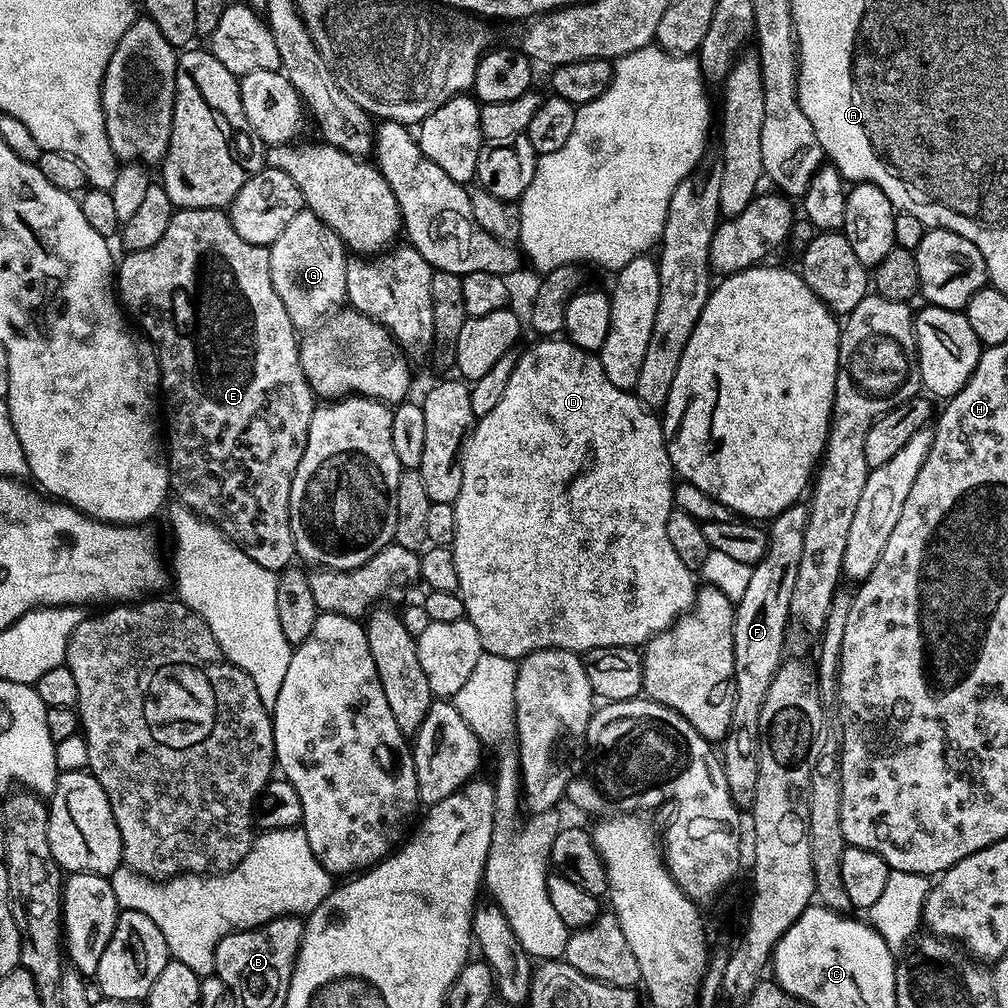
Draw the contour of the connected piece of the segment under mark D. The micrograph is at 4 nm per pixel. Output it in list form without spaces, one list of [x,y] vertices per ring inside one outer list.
[[[540,338],[535,342],[537,344],[533,348],[528,348],[524,353],[519,353],[516,356],[516,365],[502,390],[502,399],[498,401],[498,406],[494,406],[494,410],[490,410],[490,414],[477,419],[476,427],[469,434],[459,455],[462,466],[462,490],[454,505],[457,532],[454,534],[454,542],[450,547],[454,554],[454,566],[458,566],[458,591],[464,603],[464,615],[474,626],[474,630],[478,630],[478,638],[482,642],[485,652],[502,654],[502,658],[510,658],[517,662],[523,660],[525,656],[529,656],[534,650],[546,648],[561,648],[583,654],[595,648],[636,648],[643,646],[653,636],[667,632],[685,612],[692,611],[698,591],[698,583],[696,584],[695,578],[692,577],[695,576],[693,569],[682,566],[682,558],[678,558],[678,553],[674,551],[674,546],[670,546],[670,538],[666,534],[666,518],[670,518],[670,514],[674,511],[674,469],[668,457],[668,441],[664,438],[663,423],[658,419],[657,413],[653,409],[647,408],[632,392],[614,386],[614,382],[610,382],[610,378],[606,378],[606,370],[602,370],[599,355],[587,352],[567,338]]]

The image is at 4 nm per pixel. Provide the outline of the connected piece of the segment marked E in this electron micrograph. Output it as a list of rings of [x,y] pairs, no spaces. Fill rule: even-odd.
[[[182,208],[173,211],[170,226],[166,226],[166,234],[161,240],[146,250],[128,252],[125,257],[121,264],[119,261],[114,284],[118,289],[119,303],[139,325],[143,335],[152,341],[156,359],[160,362],[162,412],[166,417],[168,483],[171,491],[180,499],[177,501],[183,507],[215,524],[236,547],[254,558],[258,566],[266,566],[271,572],[279,573],[289,567],[296,556],[294,534],[290,530],[290,486],[294,482],[294,470],[298,470],[298,462],[302,462],[302,454],[306,450],[310,418],[314,411],[314,395],[299,365],[298,329],[290,322],[290,314],[286,314],[286,306],[282,306],[282,298],[278,298],[278,290],[274,290],[274,282],[270,278],[268,248],[263,244],[246,242],[246,238],[238,238],[238,230],[234,230],[227,211],[219,208]]]

